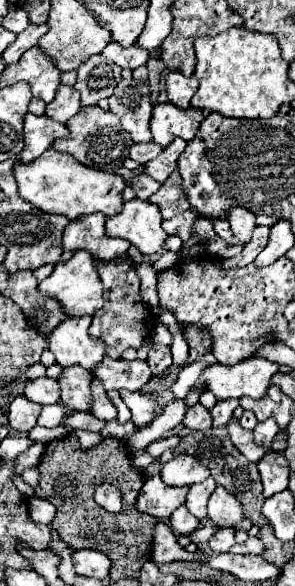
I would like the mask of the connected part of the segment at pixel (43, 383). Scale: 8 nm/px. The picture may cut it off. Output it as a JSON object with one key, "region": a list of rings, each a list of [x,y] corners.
{"region":[[[38,377],[38,379],[26,381],[24,395],[26,395],[28,401],[40,403],[40,405],[46,405],[46,403],[58,403],[58,401],[60,401],[60,389],[58,389],[58,383],[56,383],[54,379],[48,379],[48,377]]]}

